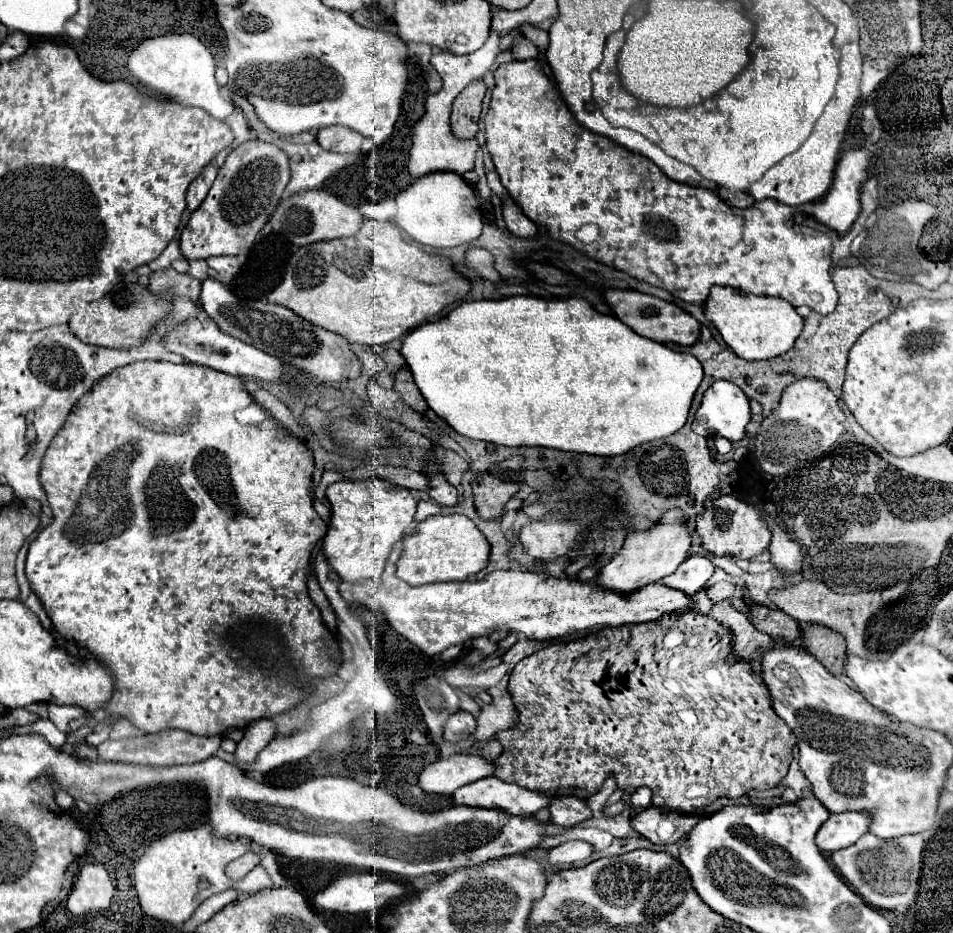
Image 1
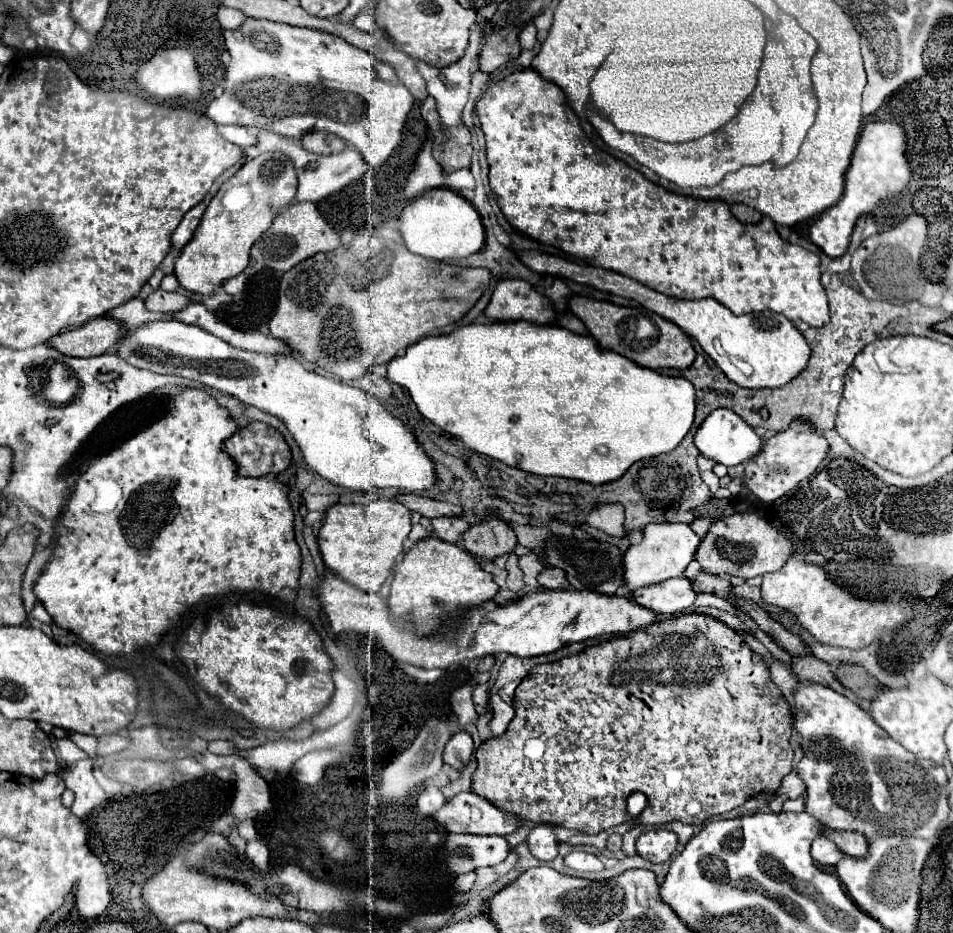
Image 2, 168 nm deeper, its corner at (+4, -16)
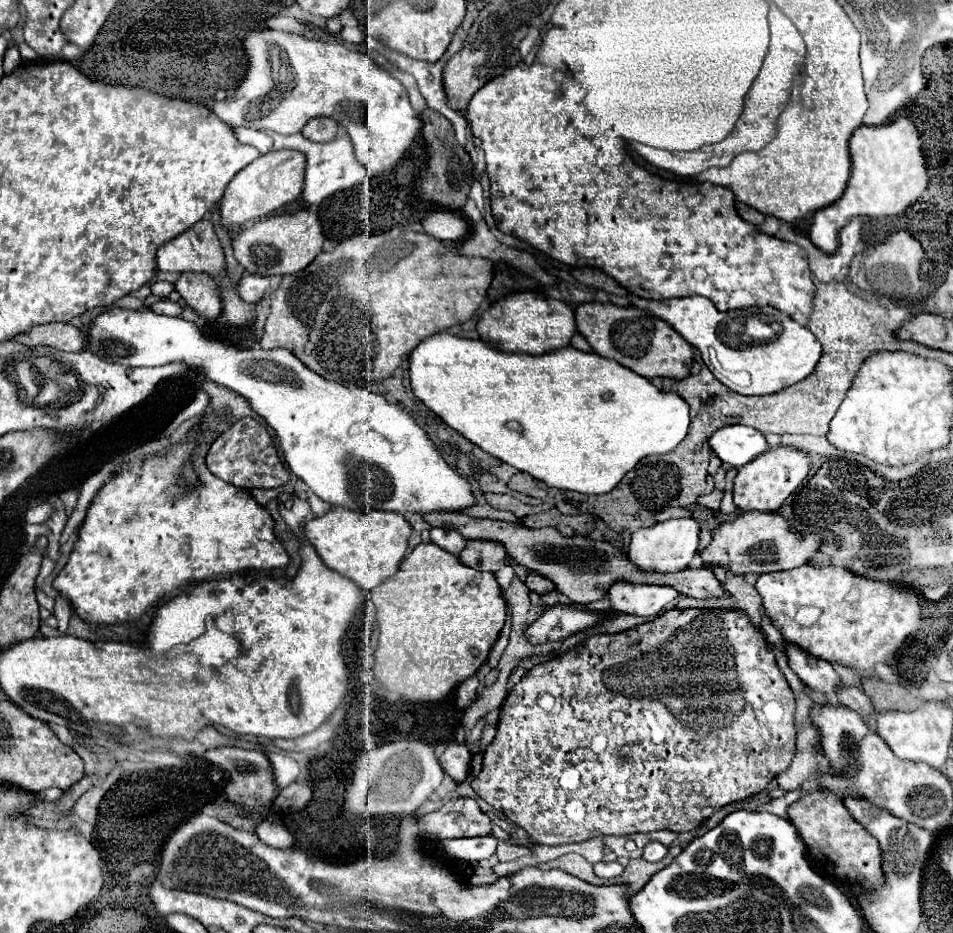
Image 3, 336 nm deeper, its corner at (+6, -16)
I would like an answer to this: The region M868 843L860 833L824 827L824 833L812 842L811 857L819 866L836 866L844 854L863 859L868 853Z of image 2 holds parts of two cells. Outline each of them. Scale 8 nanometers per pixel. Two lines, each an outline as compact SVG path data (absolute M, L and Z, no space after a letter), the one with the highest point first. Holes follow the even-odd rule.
M824 827L824 833L828 833L829 838L837 843L838 849L844 854L854 856L855 859L863 859L868 853L868 840L860 833L852 831L831 830Z
M828 833L819 834L812 842L811 857L819 866L836 866L843 856L843 851L838 849Z

